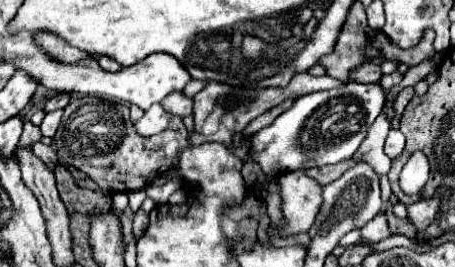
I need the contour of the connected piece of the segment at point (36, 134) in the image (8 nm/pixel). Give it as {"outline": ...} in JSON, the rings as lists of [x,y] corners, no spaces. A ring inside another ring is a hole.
{"outline":[[[26,121],[24,123],[24,133],[22,133],[22,139],[20,139],[20,147],[30,147],[32,143],[36,143],[38,139],[42,139],[42,131],[38,125]]]}

